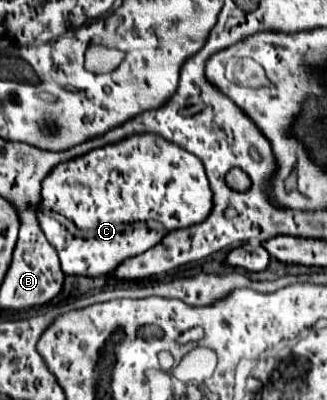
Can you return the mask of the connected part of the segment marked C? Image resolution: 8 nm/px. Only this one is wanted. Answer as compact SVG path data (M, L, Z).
M152 133L132 135L122 139L122 143L106 145L80 155L78 159L60 163L54 167L52 175L44 179L41 197L43 200L37 213L38 222L44 224L46 239L58 251L64 275L84 277L110 275L122 261L158 245L166 233L206 221L214 207L204 165L192 153Z

